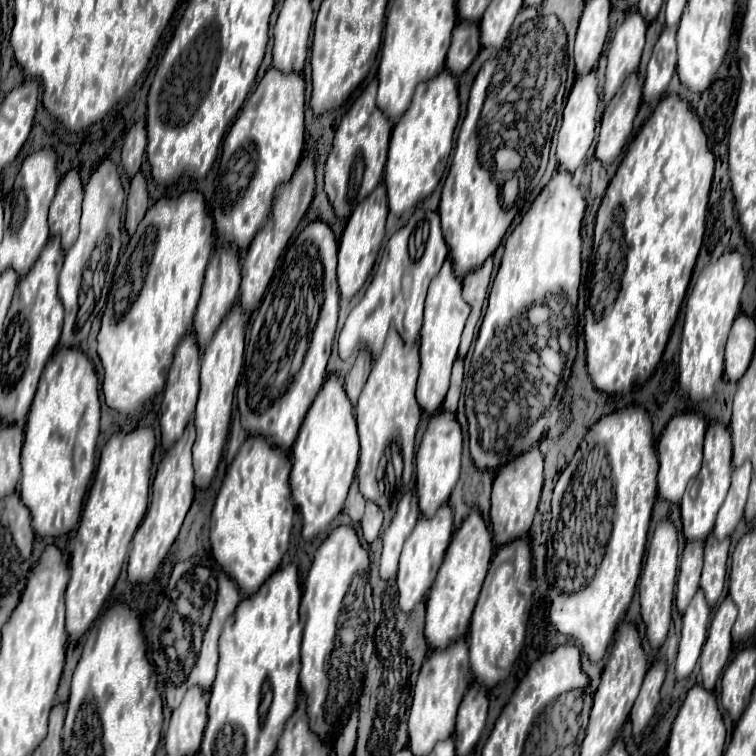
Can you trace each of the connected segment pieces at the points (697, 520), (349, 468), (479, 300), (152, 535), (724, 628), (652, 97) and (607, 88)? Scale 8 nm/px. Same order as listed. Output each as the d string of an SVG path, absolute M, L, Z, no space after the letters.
M710 423L706 439L704 439L704 461L700 473L690 481L684 499L680 503L682 523L684 523L684 537L688 541L706 541L706 537L712 533L718 509L722 507L728 487L730 487L730 475L732 475L732 441L730 431L722 423Z
M332 375L324 381L316 401L308 409L298 439L292 447L290 485L294 501L302 513L302 535L306 541L326 533L336 515L344 509L344 501L358 465L358 453L360 441L354 407L346 397L342 377Z
M488 259L480 269L472 271L472 273L468 273L464 277L464 299L468 301L472 311L470 311L470 317L466 321L464 333L462 333L462 343L460 343L460 353L458 353L460 359L466 357L468 347L472 343L472 339L474 339L474 331L476 331L480 313L482 313L482 305L484 305L486 295L488 295L490 275L492 275L492 259Z
M190 423L184 431L182 439L164 455L158 465L154 483L152 483L152 497L148 511L134 535L130 559L128 559L128 581L130 583L150 583L158 569L162 567L164 557L168 555L172 543L176 541L184 517L194 499L194 469L192 469L192 445L194 445L194 425Z
M726 597L712 617L708 639L700 657L702 685L708 691L714 691L716 681L728 663L730 651L732 651L730 631L732 631L734 621L736 621L736 605L730 601L730 597Z
M666 27L654 47L644 81L642 101L654 107L666 93L672 75L676 73L676 29Z
M630 13L616 29L608 47L608 69L604 83L604 103L618 93L628 75L636 73L646 37L646 21L640 13Z

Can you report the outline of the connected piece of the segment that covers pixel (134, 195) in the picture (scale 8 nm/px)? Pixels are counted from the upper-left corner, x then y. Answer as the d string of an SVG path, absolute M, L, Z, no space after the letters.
M136 173L132 177L128 201L126 201L126 223L124 225L126 225L128 235L134 235L136 227L144 219L148 207L150 207L150 197L148 197L148 191L146 191L146 179L144 179L142 173Z

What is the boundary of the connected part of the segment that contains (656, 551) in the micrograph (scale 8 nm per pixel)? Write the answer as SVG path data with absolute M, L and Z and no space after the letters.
M670 521L658 523L646 553L646 563L640 575L638 593L642 605L642 621L646 623L646 637L654 649L660 649L666 641L670 621L672 621L672 601L674 601L674 585L678 575L678 533Z

